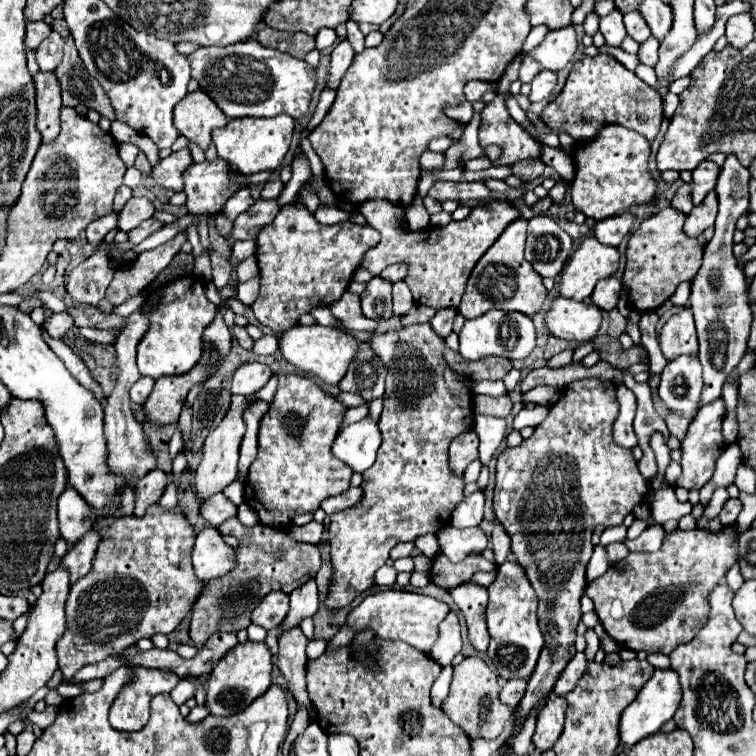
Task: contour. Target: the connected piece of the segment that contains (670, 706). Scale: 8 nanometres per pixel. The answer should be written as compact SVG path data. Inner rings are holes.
M672 668L654 670L654 676L642 686L636 700L622 712L622 718L620 718L622 744L626 744L630 748L636 742L640 742L642 738L658 732L660 726L674 716L676 708L680 706L680 698L682 698L682 692L680 692L680 684L678 684L678 674Z

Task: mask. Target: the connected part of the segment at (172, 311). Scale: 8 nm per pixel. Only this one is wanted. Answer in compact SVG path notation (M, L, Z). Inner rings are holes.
M188 274L180 280L172 280L160 288L160 298L156 306L150 306L148 332L138 342L138 370L142 376L160 378L170 374L188 372L202 356L202 332L206 324L216 316L216 306L206 298L206 280Z

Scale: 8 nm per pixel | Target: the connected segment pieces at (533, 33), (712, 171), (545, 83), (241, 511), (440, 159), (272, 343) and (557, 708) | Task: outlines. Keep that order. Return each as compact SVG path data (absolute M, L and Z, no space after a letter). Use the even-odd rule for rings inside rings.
M534 26L534 28L530 30L526 42L524 42L524 52L530 52L532 48L536 48L536 46L544 40L546 34L548 34L548 26Z
M704 160L698 164L698 168L692 172L692 198L694 204L700 204L704 196L714 188L718 178L718 166L710 160Z
M542 70L534 80L532 80L532 92L530 92L530 102L538 102L538 100L544 100L552 94L556 86L556 72L550 72L550 70Z
M240 504L240 506L238 506L238 514L236 514L236 518L238 518L244 526L254 526L254 524L258 522L258 514L252 512L250 506L246 506L246 504Z
M426 150L422 154L420 166L426 172L434 172L434 170L442 170L444 168L444 160L446 160L446 156L442 152L430 152L430 150Z
M266 334L266 336L262 336L260 340L254 342L254 348L252 348L252 350L254 350L256 354L274 354L276 348L278 348L278 340L276 340L276 336Z
M548 696L546 704L540 708L536 718L536 732L532 736L534 746L540 752L546 752L554 746L558 736L564 730L564 714L566 714L566 700L558 696Z

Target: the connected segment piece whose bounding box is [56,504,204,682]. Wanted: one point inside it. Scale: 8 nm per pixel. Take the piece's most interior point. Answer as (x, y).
(142, 583)

